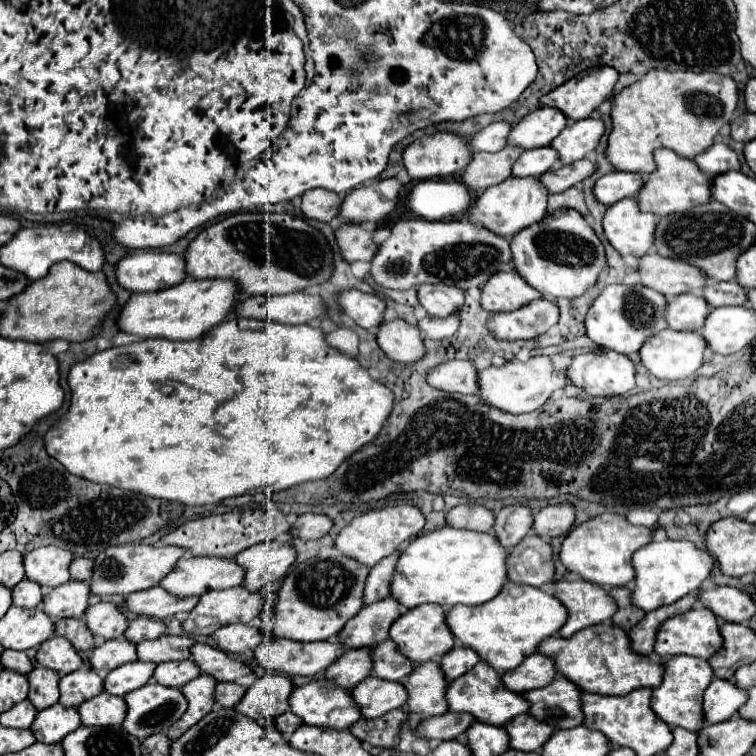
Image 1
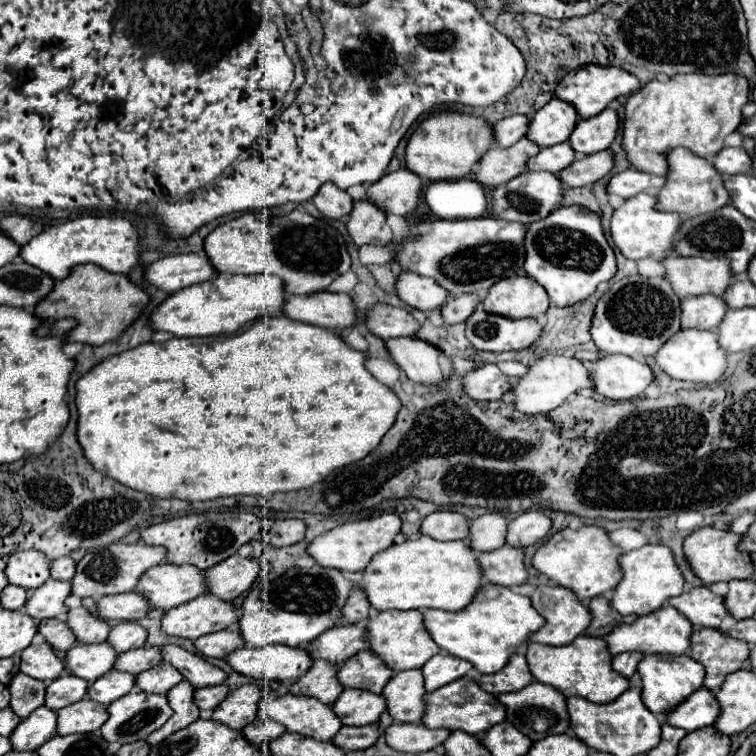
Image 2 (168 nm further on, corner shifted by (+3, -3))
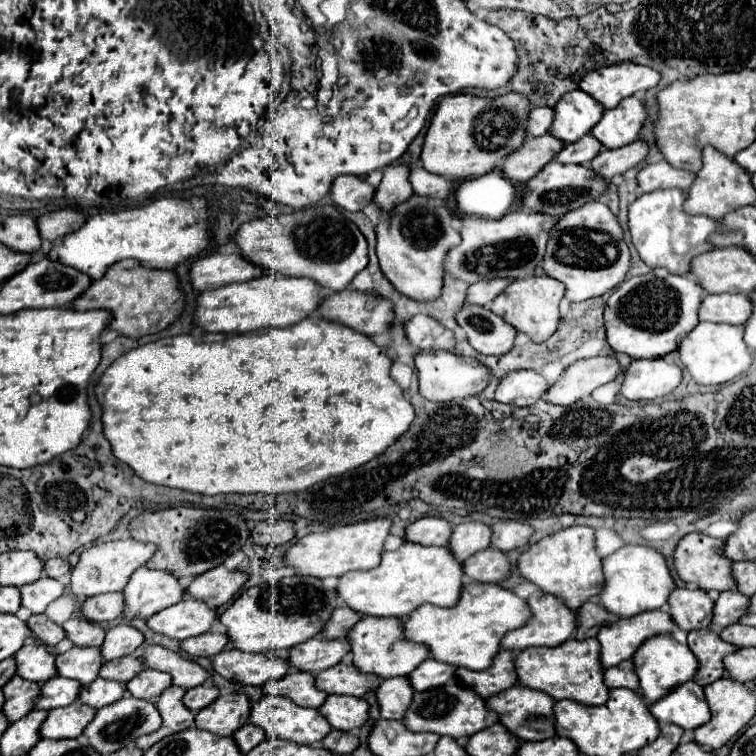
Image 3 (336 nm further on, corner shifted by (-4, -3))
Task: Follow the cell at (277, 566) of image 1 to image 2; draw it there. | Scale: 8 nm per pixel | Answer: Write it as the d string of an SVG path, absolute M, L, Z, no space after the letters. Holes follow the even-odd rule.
M232 555L212 569L204 571L204 581L208 585L208 593L220 597L222 601L234 601L256 581L262 573L262 565L250 557L242 559Z

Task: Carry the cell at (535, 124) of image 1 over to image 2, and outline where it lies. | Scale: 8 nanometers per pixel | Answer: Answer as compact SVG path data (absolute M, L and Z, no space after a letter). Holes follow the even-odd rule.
M554 97L540 111L534 113L528 137L538 143L538 147L552 147L556 143L564 143L574 131L578 119L580 117L572 105Z

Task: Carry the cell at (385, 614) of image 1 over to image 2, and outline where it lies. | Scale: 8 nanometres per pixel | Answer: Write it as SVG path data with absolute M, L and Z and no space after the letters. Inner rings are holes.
M338 625L316 637L306 651L312 659L324 659L334 665L342 665L362 649L368 649L368 643L364 641L364 629L360 625Z

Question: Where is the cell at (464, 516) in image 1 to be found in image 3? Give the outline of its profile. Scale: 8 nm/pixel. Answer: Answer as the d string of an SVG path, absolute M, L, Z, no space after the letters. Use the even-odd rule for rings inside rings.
M423 517L407 527L407 541L421 545L447 545L453 525L443 517Z

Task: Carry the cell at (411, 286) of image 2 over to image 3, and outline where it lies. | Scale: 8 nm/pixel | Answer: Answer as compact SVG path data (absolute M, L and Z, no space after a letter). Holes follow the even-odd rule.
M409 197L391 213L379 217L377 257L381 271L395 289L413 301L435 301L443 289L443 257L451 245L459 243L459 231L451 227L451 213L445 201L431 197Z

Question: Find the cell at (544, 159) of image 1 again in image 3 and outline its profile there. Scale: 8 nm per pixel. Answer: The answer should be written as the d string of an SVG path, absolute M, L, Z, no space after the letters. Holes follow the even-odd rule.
M585 135L583 139L575 143L567 143L557 155L557 163L577 163L577 165L589 165L591 159L601 151L599 141L595 141L591 135Z

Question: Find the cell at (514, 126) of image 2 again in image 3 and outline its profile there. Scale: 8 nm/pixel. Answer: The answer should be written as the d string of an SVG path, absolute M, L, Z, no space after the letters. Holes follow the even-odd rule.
M537 107L529 111L527 117L527 133L529 135L545 135L549 131L549 125L553 121L553 109L551 107Z

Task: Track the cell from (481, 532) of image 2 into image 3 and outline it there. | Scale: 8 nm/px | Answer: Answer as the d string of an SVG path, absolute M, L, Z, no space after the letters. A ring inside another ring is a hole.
M473 521L473 523L461 523L453 529L449 549L455 553L457 561L465 561L473 553L487 549L491 545L491 525Z

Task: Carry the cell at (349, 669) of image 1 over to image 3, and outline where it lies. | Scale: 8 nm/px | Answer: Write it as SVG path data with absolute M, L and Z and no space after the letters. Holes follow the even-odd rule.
M307 671L289 673L283 679L275 679L275 681L267 683L265 689L267 689L269 695L289 697L291 701L295 701L301 707L315 707L315 709L319 709L325 703L325 699L327 699L327 693L317 689L315 675L307 673Z

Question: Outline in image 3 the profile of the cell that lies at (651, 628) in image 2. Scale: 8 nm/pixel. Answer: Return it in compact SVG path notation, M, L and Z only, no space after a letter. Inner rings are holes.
M663 609L639 613L629 619L619 619L611 625L603 625L597 639L601 643L601 663L603 667L619 665L631 659L635 651L655 635L671 635L675 631L675 621Z

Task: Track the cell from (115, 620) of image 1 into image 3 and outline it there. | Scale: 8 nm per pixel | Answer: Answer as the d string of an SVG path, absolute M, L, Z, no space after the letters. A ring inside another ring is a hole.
M73 617L63 623L63 629L65 629L67 637L79 647L89 647L89 645L101 647L103 639L105 639L105 629L87 619Z

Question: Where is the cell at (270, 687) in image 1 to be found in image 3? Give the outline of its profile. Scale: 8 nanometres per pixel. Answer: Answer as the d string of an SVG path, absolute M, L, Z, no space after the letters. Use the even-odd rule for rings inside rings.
M243 693L221 695L213 705L201 709L195 717L195 727L211 731L215 735L233 735L249 721L251 703Z

